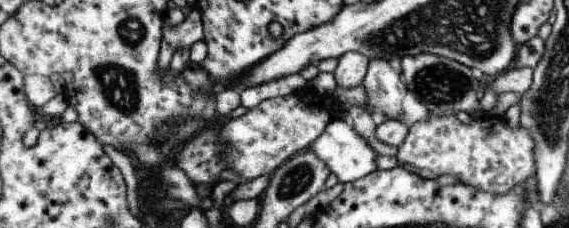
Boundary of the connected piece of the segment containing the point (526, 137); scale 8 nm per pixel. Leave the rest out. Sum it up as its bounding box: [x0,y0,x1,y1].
[396,114,540,195]

